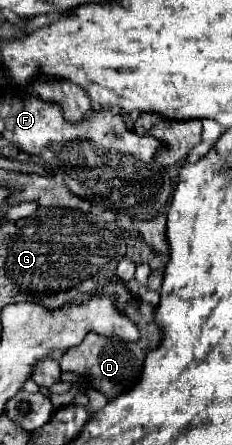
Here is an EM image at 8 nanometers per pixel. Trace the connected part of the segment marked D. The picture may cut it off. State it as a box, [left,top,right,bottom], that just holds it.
[60,282,162,400]

